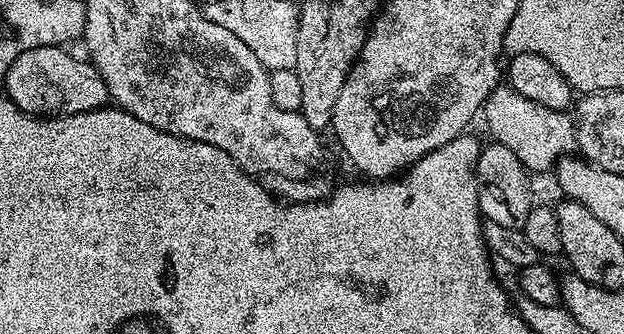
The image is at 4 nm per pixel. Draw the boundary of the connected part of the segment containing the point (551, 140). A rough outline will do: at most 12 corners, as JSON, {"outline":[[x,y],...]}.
{"outline":[[500,83],[484,106],[497,144],[531,174],[575,152],[569,112]]}

